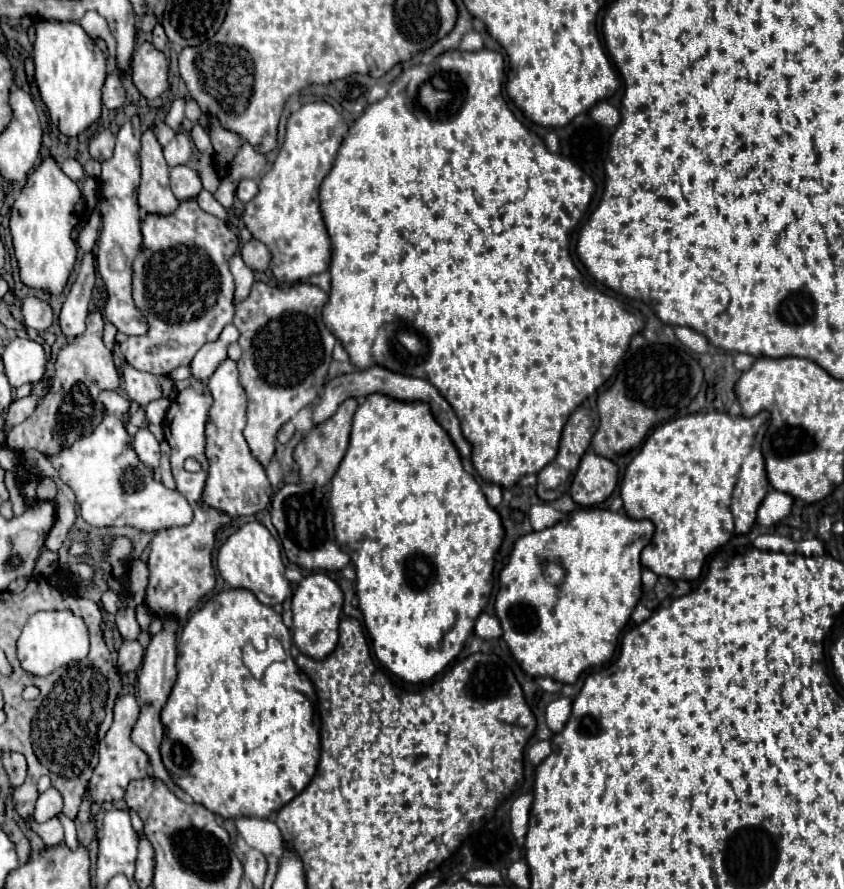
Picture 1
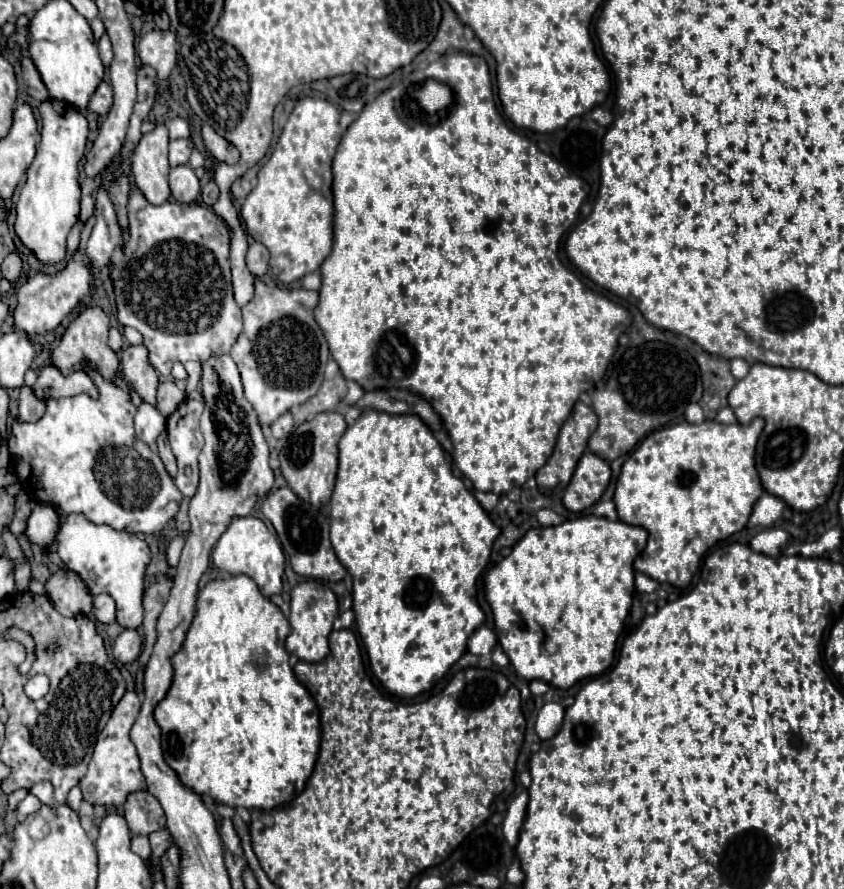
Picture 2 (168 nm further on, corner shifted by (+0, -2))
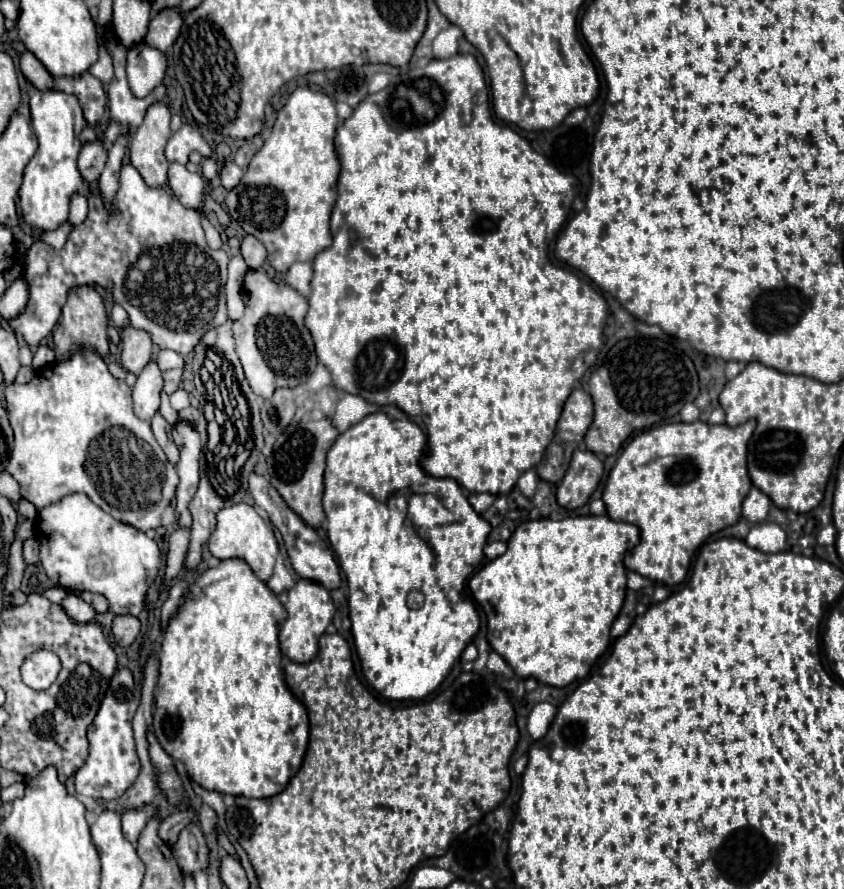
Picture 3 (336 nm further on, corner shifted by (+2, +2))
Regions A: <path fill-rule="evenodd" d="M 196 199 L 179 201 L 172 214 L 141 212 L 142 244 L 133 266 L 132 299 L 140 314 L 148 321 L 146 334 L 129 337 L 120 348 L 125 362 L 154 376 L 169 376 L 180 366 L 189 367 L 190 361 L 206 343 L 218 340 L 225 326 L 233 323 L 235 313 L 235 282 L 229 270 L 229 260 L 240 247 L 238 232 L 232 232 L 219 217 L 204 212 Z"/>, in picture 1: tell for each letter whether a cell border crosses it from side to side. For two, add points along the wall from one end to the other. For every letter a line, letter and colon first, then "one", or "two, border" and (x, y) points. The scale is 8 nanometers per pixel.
A: one

